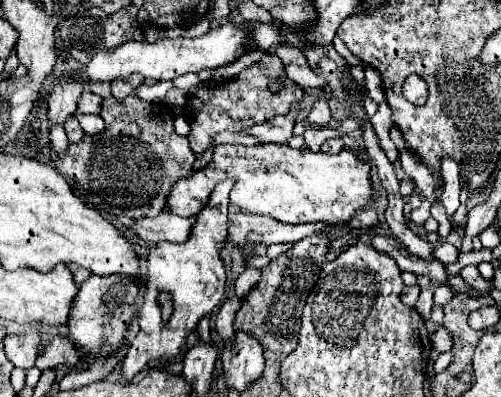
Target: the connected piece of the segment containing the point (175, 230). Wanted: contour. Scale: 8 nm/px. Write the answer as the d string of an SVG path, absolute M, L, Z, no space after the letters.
M166 205L158 217L134 219L130 227L144 241L182 243L182 241L188 239L192 221L194 221L194 217L180 217L180 215L170 213L170 209Z

